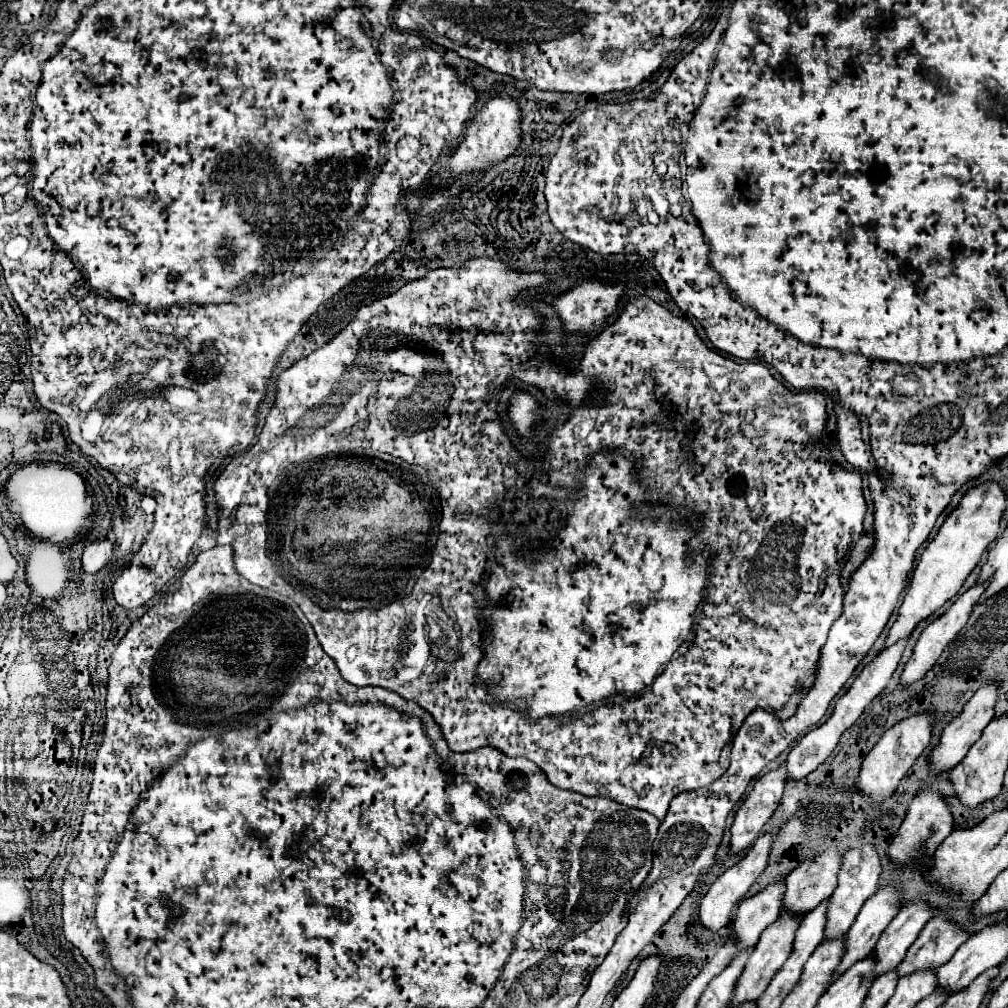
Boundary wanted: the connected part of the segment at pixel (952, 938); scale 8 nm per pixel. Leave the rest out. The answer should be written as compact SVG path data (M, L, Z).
M939 914L927 922L919 938L907 950L905 960L897 966L899 978L919 970L937 970L937 966L949 962L949 958L967 938L969 932L957 928L957 924Z

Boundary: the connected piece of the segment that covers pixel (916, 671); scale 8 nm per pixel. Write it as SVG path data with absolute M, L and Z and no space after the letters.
M975 584L973 588L969 588L965 594L961 594L959 598L957 598L957 602L943 614L943 616L939 616L935 622L931 622L923 632L921 632L921 636L919 636L919 640L917 640L917 646L915 646L915 650L913 650L913 656L909 658L909 662L905 664L905 670L903 670L903 674L901 674L901 684L903 686L909 686L909 684L913 684L913 682L917 682L917 680L921 680L933 666L935 666L935 662L939 660L939 656L941 656L941 652L945 650L945 646L955 638L955 634L967 624L967 620L969 620L969 616L971 616L971 612L973 612L973 604L979 600L979 596L985 592L985 584Z

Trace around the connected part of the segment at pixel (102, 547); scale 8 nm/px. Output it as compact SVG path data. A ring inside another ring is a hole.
M95 540L83 550L83 572L95 574L103 570L113 558L113 542L111 540Z

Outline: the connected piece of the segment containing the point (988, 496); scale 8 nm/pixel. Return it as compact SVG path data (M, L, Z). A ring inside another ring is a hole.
M987 482L967 490L961 504L945 518L935 538L921 552L909 588L901 602L901 608L897 612L897 620L891 626L883 648L903 638L909 638L921 620L929 618L935 610L939 610L947 600L951 600L961 590L965 578L979 564L981 554L997 538L1003 510L1005 510L1005 494L995 482Z

